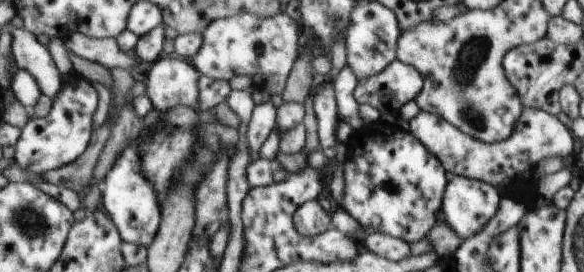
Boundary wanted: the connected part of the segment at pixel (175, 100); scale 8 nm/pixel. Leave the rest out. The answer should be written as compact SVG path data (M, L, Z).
M178 57L159 58L146 71L145 94L156 111L175 105L196 109L198 103L197 69Z

